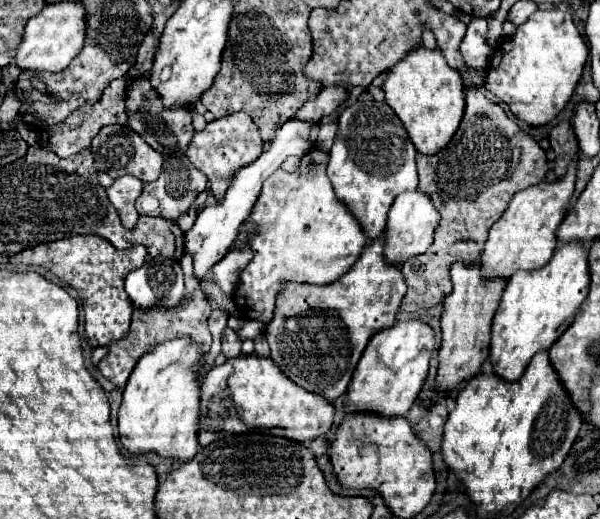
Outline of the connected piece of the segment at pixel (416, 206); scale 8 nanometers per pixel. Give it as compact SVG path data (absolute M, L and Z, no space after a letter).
M412 190L412 192L402 192L400 196L396 196L396 200L390 208L390 214L388 214L388 224L386 224L384 254L386 254L388 262L402 264L410 256L426 252L428 246L432 244L432 234L434 234L438 222L440 222L440 214L434 208L428 194L424 194L420 190Z

